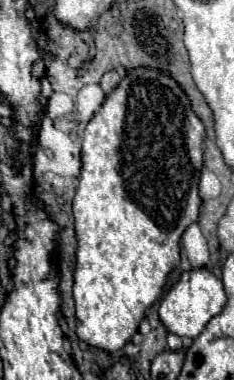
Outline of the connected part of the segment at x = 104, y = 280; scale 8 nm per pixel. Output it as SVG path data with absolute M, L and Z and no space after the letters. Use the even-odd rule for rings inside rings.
M137 69L129 71L127 77L119 83L111 95L105 97L99 113L85 125L83 129L83 141L81 141L81 159L83 169L79 175L79 187L73 197L73 217L75 217L75 237L77 237L77 251L75 251L75 271L73 271L73 299L75 299L75 317L77 317L77 337L87 343L93 349L101 349L105 353L119 351L131 337L137 333L137 327L141 319L145 317L145 311L153 305L153 301L163 293L163 287L167 283L169 273L179 265L179 239L183 231L197 221L201 199L197 195L197 175L203 167L203 135L205 127L201 119L193 113L189 107L187 95L181 91L181 87L171 79L165 77L161 71L155 69Z

